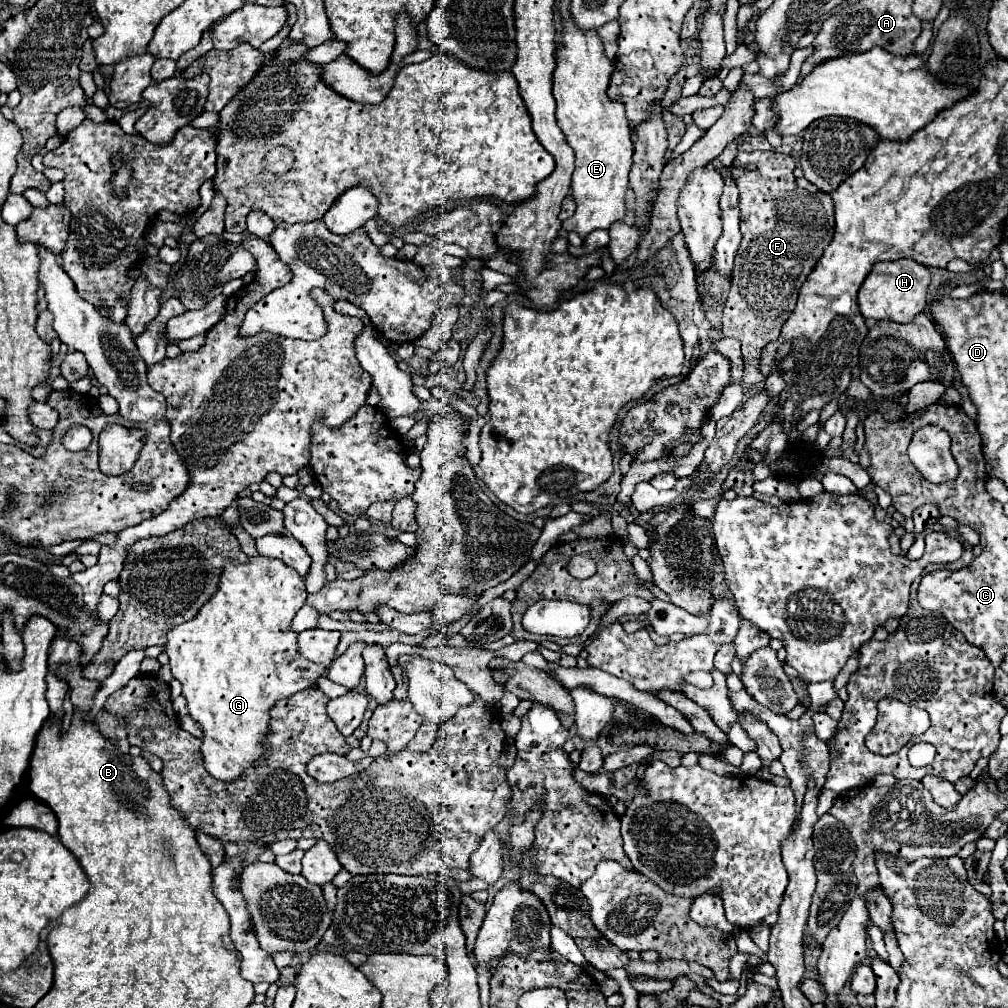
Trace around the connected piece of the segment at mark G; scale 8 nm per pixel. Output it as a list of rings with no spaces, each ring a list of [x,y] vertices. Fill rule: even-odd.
[[[251,557],[249,563],[229,563],[221,575],[219,589],[203,611],[191,621],[171,629],[167,635],[167,655],[173,677],[183,685],[181,695],[187,699],[187,709],[193,721],[201,727],[201,753],[207,771],[219,781],[235,781],[241,773],[257,761],[267,743],[269,709],[299,691],[317,685],[317,679],[327,675],[319,663],[311,663],[297,649],[297,633],[291,629],[295,613],[303,607],[307,597],[303,579],[291,567],[269,557]]]

